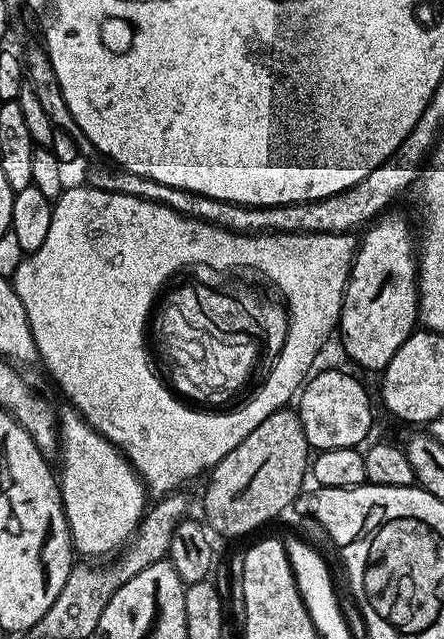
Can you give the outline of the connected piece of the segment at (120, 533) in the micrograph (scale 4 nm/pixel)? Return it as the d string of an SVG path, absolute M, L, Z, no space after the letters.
M66 407L66 410L61 410L58 413L58 440L60 442L60 458L62 457L62 473L57 474L58 489L62 492L62 506L66 512L66 522L70 528L70 540L77 552L82 553L83 558L86 559L102 559L105 553L117 554L119 550L123 548L133 538L135 531L138 529L138 524L142 521L142 514L146 512L148 508L148 490L142 483L141 477L138 476L136 470L130 466L130 460L126 458L126 454L122 450L118 449L111 441L109 441L104 435L100 435L95 429L93 429L87 421L82 418L81 413L73 407Z

